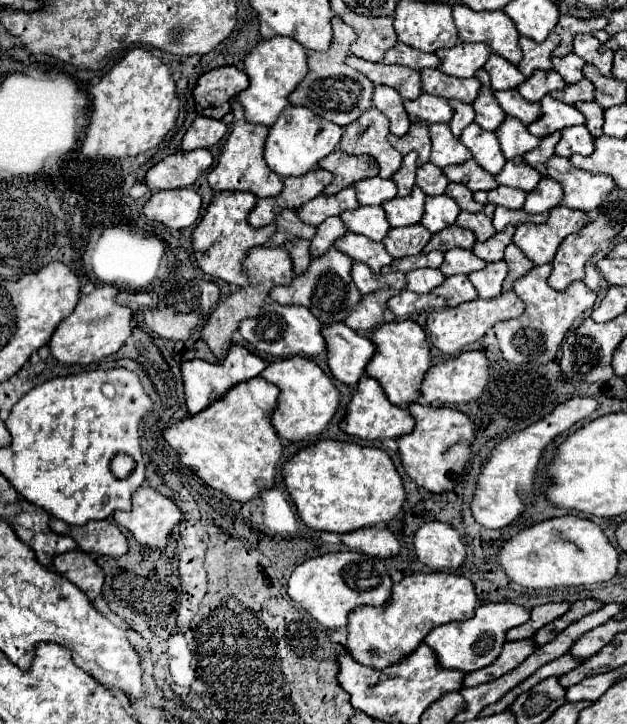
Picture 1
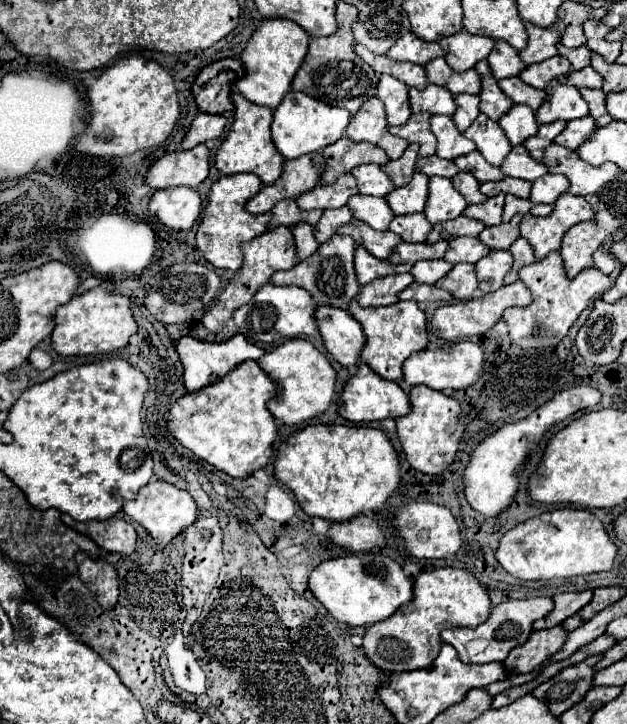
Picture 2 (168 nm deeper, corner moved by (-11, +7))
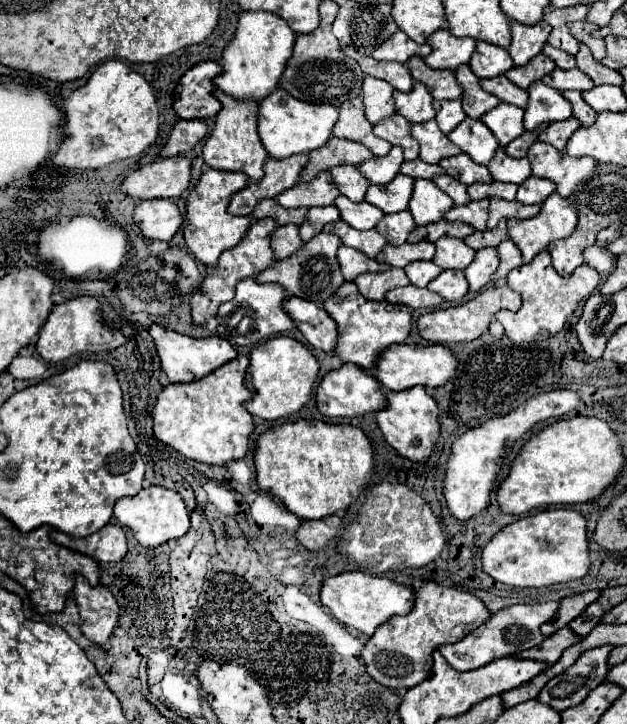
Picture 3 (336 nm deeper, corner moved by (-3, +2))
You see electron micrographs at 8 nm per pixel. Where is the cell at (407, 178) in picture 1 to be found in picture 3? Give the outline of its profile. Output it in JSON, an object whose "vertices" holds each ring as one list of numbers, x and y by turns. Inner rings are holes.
{"vertices":[[391,147,391,151,385,157,373,157,367,159,367,163,359,163,357,169,375,185,389,183,397,173,399,165,403,163,403,149]]}

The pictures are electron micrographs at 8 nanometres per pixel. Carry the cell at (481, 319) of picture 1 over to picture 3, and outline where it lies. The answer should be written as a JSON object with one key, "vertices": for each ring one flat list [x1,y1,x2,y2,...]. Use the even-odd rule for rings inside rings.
{"vertices":[[507,285,501,287,489,287,485,291,481,291,475,299,469,299,463,305,457,307,449,307,449,309,439,309,433,313,425,313,417,319,417,331,423,339,431,341,431,343,461,343,461,341,473,341,477,337,483,335,483,331,489,327,491,319,495,317,495,313,499,309,511,309,517,311,521,307,521,295,513,289,509,289]]}

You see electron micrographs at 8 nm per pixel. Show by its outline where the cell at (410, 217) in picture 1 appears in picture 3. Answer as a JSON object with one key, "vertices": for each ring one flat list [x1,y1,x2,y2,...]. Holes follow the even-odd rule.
{"vertices":[[397,175,391,183,371,185,367,189,365,201,379,207,383,213,405,211,413,193,413,179,407,175]]}

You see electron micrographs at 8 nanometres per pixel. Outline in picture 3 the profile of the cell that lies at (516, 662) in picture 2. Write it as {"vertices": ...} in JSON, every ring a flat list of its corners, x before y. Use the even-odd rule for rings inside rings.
{"vertices":[[565,627,557,633,553,633,551,637,545,637,545,641,539,647,529,649,529,655,525,653,525,655,517,655,517,657,527,657,527,659,535,659,535,661,543,661,547,665,553,665,567,647,579,643,581,639,583,637,575,635,569,627]]}

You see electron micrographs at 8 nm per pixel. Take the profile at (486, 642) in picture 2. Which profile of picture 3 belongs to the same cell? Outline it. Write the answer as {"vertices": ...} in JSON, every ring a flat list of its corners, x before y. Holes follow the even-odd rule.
{"vertices":[[549,601,549,603,537,603,537,605,511,605,505,607,501,611,497,611,495,615,491,615,491,619,487,623,483,623,481,627,477,627,475,631,471,631,465,639,453,643,453,645,443,645,439,651,441,655,447,659,450,665,459,671,471,671,471,669,479,669,495,659,501,657,509,657,513,653,531,649,535,645,539,645,545,637,541,635,541,625,551,621,555,611,559,609,559,603]]}

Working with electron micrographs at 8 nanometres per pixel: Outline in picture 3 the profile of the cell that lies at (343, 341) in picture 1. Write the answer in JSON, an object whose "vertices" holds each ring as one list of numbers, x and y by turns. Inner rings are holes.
{"vertices":[[287,297,283,301,283,309,291,315,297,329,303,337,321,351,333,351,337,343,337,325,329,317,329,313,307,299]]}

